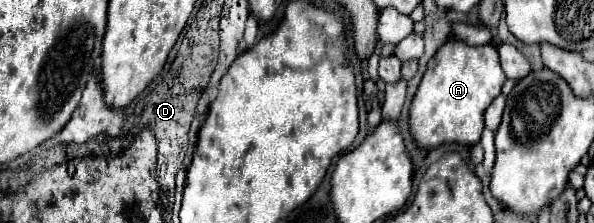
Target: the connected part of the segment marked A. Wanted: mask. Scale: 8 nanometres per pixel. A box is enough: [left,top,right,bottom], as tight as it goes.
[410,40,506,150]

